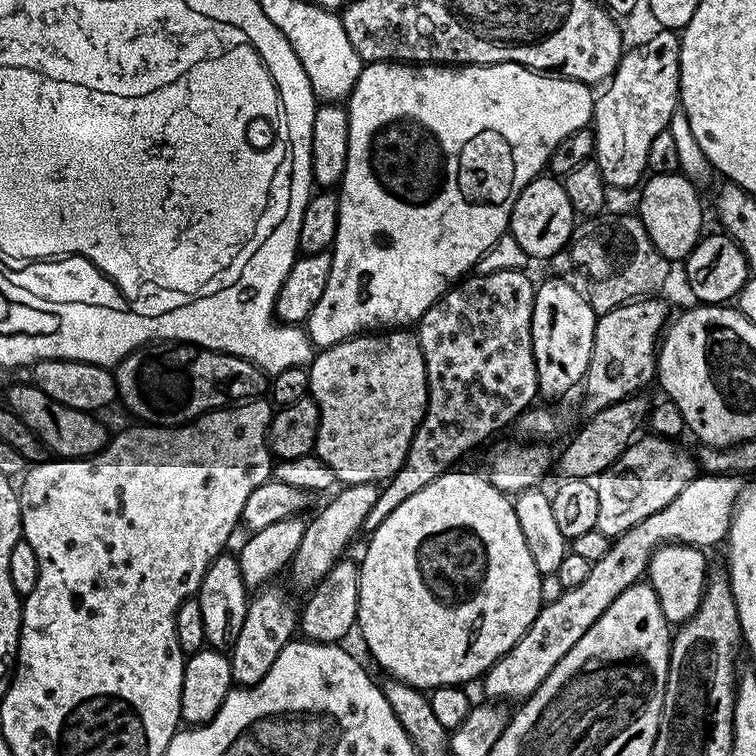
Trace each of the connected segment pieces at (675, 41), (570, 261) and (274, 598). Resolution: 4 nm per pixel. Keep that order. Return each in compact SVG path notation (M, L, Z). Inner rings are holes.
M656 30L653 36L645 38L641 44L627 49L620 57L615 74L607 81L604 93L597 95L592 109L590 127L596 136L594 162L609 189L632 188L645 179L648 172L650 142L655 136L666 131L672 115L678 111L680 103L680 38L672 30Z
M639 215L607 216L577 223L572 230L570 247L553 256L550 261L550 267L556 274L568 274L571 268L584 271L582 291L597 314L631 304L634 300L655 297L659 293L656 291L667 282L670 268L670 261L656 251Z
M265 586L249 599L246 622L242 622L238 642L234 642L230 649L233 685L251 686L262 682L262 678L266 678L266 670L274 666L274 658L278 658L280 651L297 635L298 604L276 587Z

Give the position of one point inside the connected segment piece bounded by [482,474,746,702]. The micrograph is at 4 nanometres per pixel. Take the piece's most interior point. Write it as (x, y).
(701, 515)

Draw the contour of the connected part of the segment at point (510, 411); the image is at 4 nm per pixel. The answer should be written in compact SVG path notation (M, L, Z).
M513 270L510 272L495 272L489 276L469 275L467 278L461 279L455 286L449 288L435 304L430 306L430 310L426 310L426 314L418 321L418 339L422 346L422 354L426 362L426 374L428 375L428 405L424 411L422 422L416 427L416 433L408 447L404 466L398 469L392 475L392 479L381 487L378 502L374 502L374 507L371 508L370 514L366 514L363 527L365 533L370 534L382 522L386 522L386 518L390 518L390 514L394 514L394 510L398 510L398 506L402 506L402 502L406 502L406 498L410 498L413 494L418 494L418 490L422 490L422 486L434 482L434 478L438 478L443 472L455 469L459 465L456 463L467 452L472 452L479 444L486 443L495 432L502 431L511 420L513 423L523 412L528 411L530 405L535 401L532 399L537 399L536 367L534 366L534 354L532 353L532 303L536 297L536 288L534 287L534 280L532 284L531 278L527 276L528 274L524 270Z

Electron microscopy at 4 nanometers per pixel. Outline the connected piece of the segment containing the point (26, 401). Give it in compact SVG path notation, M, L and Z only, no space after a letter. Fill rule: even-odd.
M35 383L14 384L7 389L6 407L18 418L30 426L30 430L40 439L44 447L53 457L65 460L84 460L87 456L95 456L97 452L108 447L110 432L93 413L74 410L70 406L62 406L62 402L54 402Z

